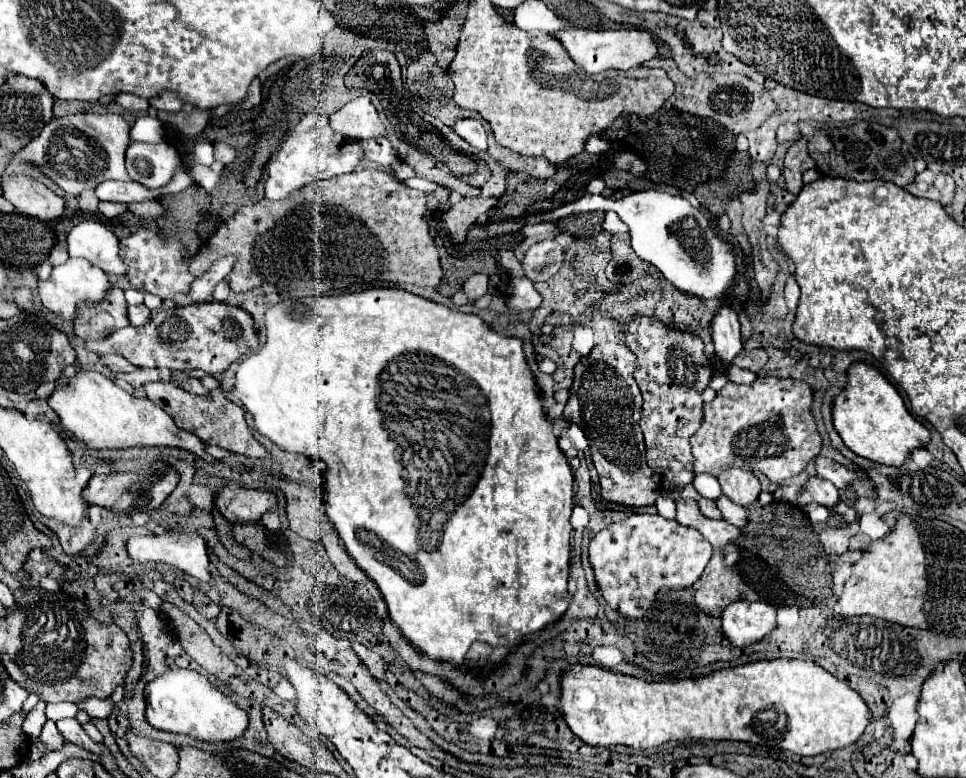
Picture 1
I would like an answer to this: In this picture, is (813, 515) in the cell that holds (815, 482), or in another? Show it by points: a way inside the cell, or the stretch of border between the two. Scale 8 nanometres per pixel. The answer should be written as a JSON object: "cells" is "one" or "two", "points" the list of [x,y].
{"cells":"two","points":[[803,509],[810,505],[810,503],[819,503],[820,505],[825,505],[826,507],[833,509]]}

